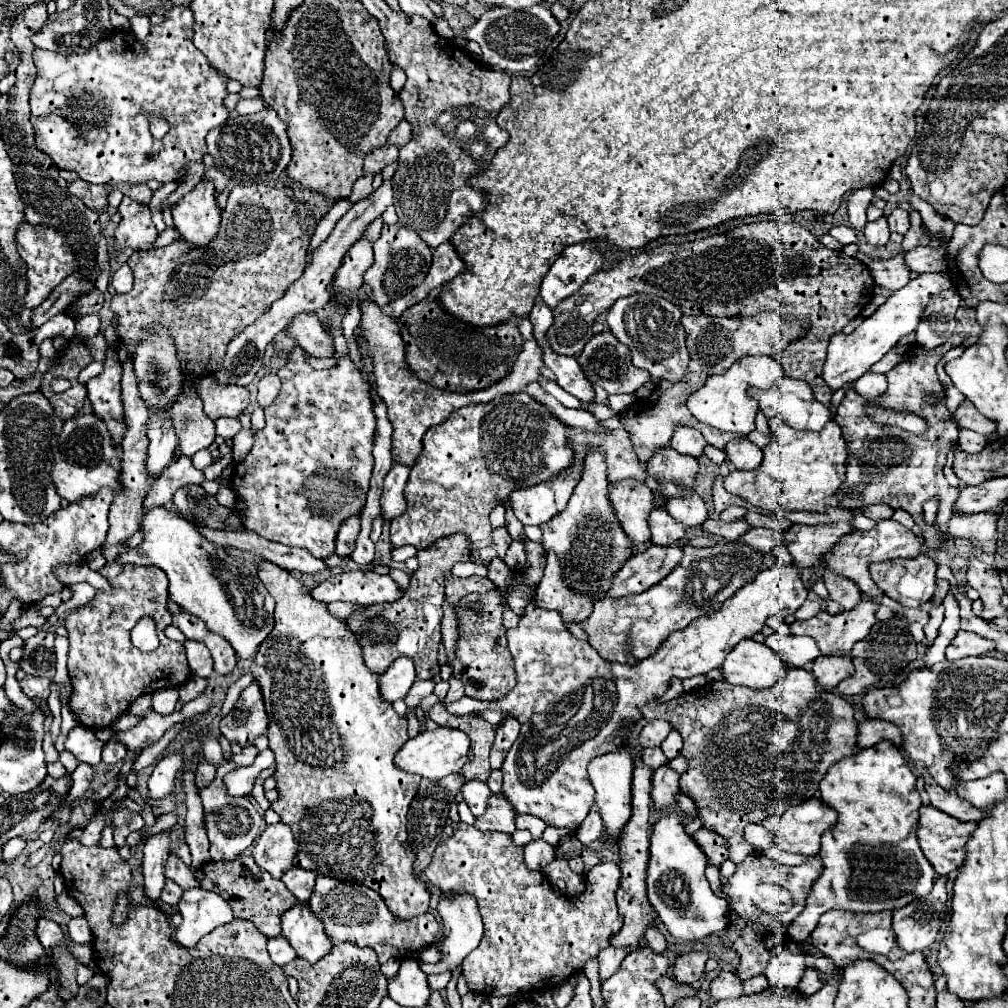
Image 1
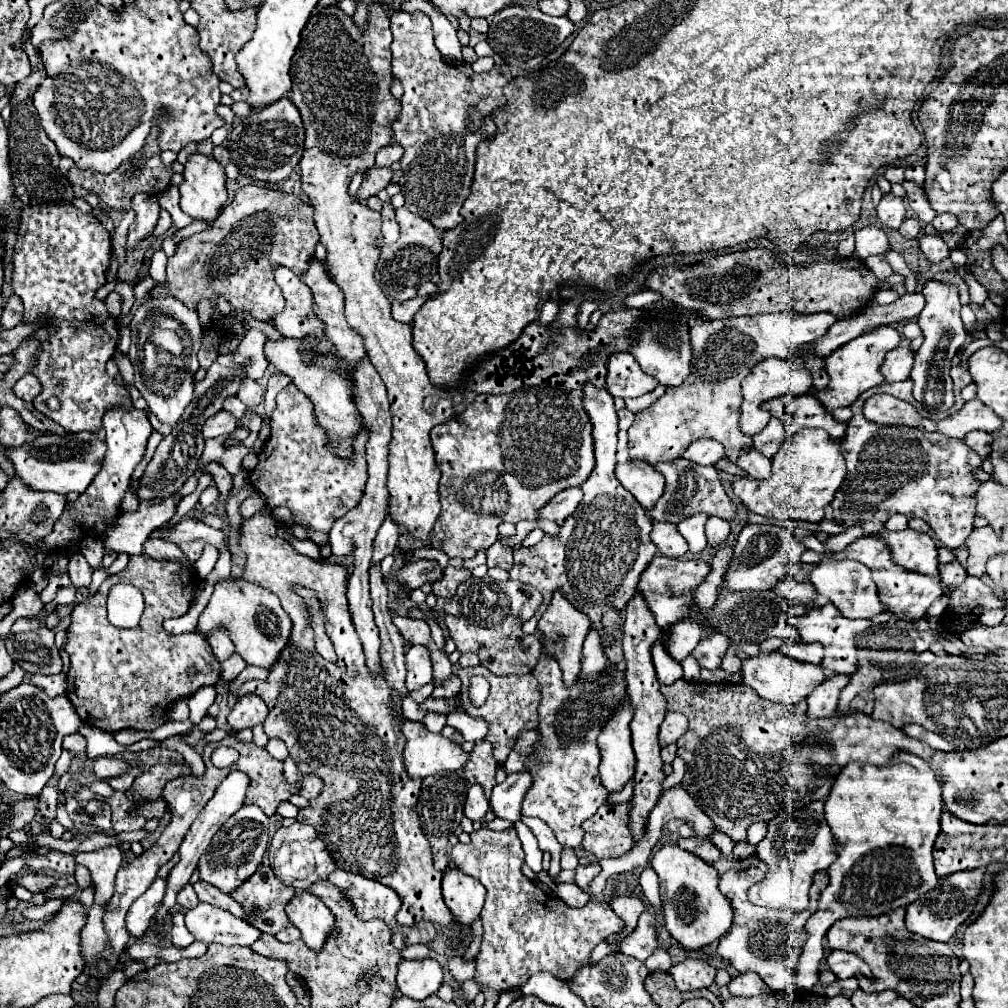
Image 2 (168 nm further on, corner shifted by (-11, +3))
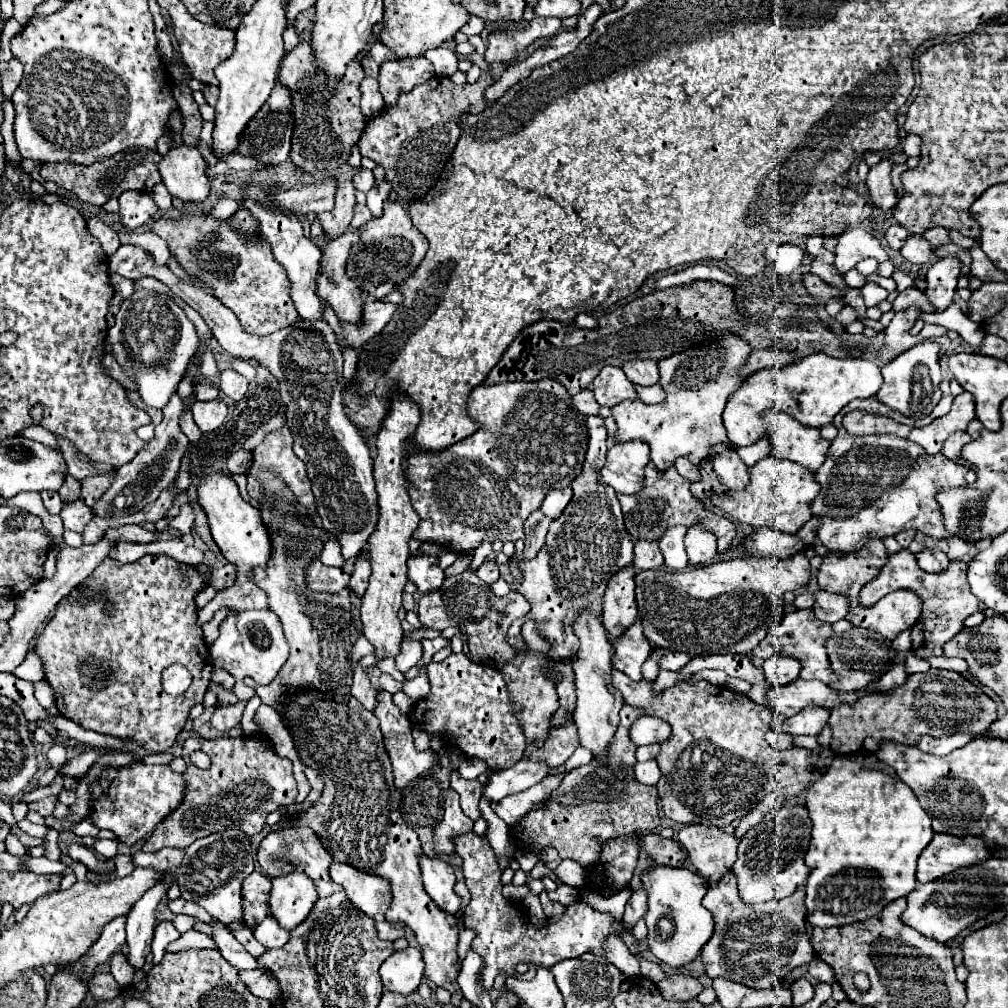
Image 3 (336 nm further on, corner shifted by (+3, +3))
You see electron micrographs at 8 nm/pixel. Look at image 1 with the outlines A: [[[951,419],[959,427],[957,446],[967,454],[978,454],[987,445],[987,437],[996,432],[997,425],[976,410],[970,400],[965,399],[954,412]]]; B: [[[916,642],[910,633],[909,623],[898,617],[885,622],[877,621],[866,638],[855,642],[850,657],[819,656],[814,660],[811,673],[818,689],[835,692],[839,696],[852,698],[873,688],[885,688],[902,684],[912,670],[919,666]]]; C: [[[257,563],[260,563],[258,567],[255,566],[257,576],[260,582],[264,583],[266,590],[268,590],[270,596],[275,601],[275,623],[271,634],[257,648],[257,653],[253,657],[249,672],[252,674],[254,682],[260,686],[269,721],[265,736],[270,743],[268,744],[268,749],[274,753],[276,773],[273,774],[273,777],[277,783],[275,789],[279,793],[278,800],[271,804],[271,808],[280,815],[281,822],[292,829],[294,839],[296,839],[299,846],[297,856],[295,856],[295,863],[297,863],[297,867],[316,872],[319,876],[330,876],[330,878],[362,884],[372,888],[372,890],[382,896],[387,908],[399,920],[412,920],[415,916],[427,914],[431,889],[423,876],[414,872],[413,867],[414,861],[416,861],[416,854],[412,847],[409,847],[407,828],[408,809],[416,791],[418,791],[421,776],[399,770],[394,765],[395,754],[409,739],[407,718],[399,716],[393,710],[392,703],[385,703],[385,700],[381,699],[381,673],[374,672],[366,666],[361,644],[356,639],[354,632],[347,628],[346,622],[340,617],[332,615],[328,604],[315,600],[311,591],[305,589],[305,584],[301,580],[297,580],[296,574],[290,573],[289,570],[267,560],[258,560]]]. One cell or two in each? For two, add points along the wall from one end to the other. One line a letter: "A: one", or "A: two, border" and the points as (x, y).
A: two, border (959, 429), (971, 429), (986, 437)
B: two, border (850, 656), (853, 671), (834, 691)
C: one

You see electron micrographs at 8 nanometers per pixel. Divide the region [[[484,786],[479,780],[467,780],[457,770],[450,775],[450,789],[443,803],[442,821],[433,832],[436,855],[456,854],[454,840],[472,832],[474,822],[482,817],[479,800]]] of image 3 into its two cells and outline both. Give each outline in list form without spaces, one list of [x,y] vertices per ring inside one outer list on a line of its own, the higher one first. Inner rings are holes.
[[[453,770],[450,775],[450,788],[457,791],[460,798],[462,813],[473,822],[482,817],[479,807],[479,800],[482,797],[484,786],[479,780],[467,780],[460,776],[457,770]]]
[[[450,788],[443,803],[442,821],[438,822],[433,832],[435,854],[448,857],[455,855],[454,840],[460,835],[472,832],[473,825],[474,822],[462,813],[457,791]]]

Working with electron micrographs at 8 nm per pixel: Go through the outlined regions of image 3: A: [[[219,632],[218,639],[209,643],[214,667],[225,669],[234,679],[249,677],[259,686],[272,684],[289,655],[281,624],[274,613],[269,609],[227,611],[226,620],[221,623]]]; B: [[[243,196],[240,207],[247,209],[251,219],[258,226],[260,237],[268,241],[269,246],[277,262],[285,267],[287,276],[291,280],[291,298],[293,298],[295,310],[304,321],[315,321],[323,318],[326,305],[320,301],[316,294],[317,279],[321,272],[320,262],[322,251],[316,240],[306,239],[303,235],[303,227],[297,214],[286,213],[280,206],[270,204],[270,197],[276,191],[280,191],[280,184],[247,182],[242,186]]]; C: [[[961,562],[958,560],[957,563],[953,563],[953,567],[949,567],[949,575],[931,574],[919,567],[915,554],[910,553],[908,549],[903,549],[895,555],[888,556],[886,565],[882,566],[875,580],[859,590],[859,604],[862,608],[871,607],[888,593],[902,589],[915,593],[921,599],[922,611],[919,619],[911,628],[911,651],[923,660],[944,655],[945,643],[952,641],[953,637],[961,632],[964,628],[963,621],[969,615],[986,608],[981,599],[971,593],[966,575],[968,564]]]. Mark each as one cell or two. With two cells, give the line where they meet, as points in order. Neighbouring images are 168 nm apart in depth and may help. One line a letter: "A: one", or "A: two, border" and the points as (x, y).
A: one
B: one
C: one

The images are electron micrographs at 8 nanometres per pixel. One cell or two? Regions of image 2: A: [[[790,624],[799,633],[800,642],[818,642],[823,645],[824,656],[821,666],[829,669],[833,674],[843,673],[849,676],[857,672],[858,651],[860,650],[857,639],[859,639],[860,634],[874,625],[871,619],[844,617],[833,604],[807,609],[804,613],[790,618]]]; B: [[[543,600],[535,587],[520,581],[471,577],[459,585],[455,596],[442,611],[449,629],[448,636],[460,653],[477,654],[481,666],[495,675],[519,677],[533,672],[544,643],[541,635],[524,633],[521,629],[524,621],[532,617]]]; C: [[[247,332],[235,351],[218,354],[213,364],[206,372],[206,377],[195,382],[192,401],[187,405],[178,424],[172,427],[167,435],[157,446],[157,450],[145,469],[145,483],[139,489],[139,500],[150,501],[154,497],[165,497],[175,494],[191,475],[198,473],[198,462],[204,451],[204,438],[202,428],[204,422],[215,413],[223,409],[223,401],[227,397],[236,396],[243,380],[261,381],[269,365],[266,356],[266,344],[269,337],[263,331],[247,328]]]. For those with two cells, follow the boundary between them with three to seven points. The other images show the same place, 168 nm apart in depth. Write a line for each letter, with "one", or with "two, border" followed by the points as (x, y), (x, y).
A: one
B: one
C: one

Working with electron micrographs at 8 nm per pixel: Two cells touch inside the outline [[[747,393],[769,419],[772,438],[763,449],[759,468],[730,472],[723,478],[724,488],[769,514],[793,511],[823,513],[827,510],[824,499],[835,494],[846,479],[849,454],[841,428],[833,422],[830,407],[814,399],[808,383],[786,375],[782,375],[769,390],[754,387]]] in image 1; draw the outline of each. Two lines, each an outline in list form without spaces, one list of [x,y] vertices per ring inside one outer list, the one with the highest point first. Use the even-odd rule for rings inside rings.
[[[782,375],[780,380],[768,390],[759,390],[756,387],[749,389],[749,397],[756,400],[758,409],[768,419],[780,419],[788,427],[802,431],[817,431],[823,428],[828,421],[833,420],[829,406],[823,406],[816,399],[810,385],[800,379],[791,379]]]
[[[769,419],[769,424],[772,438],[763,449],[759,468],[730,472],[723,478],[724,488],[769,514],[793,511],[823,513],[827,510],[824,499],[835,494],[846,479],[849,452],[841,428],[833,420],[817,431],[795,430],[780,419]]]

